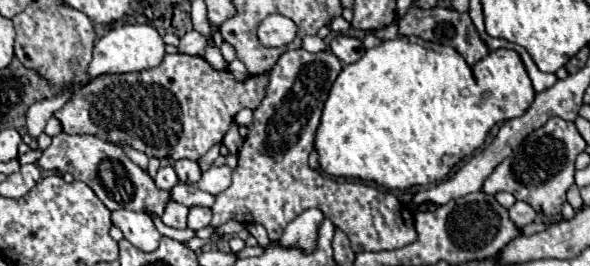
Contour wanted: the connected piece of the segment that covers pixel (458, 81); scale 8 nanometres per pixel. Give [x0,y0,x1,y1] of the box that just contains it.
[314,36,536,190]

